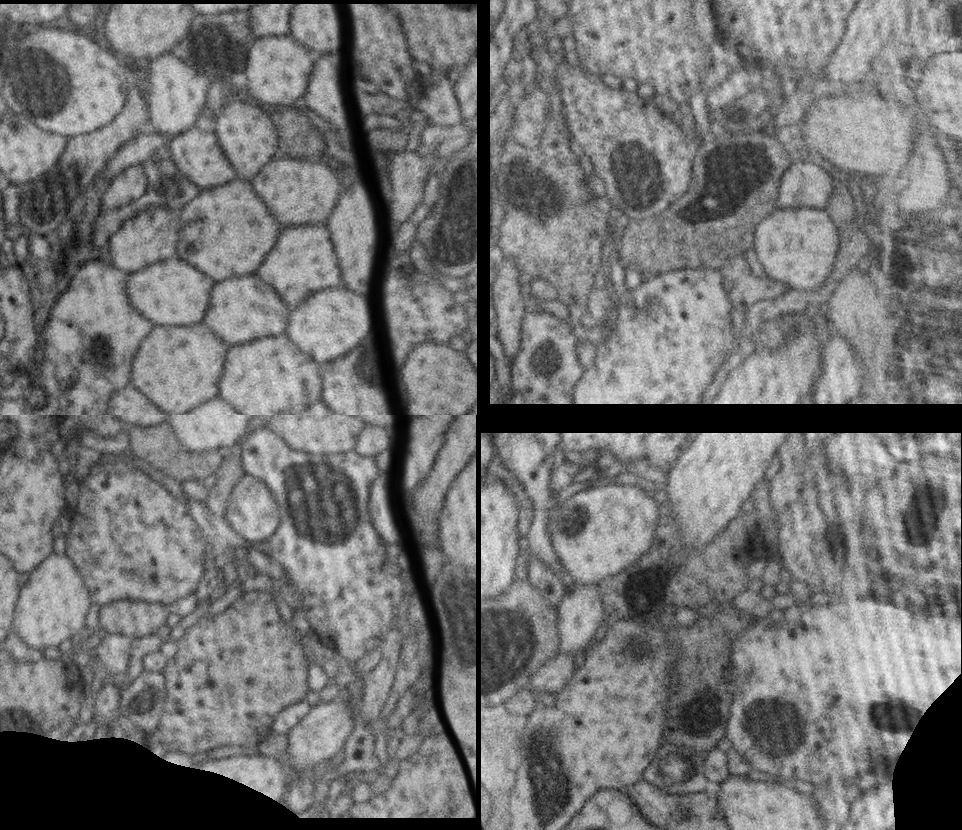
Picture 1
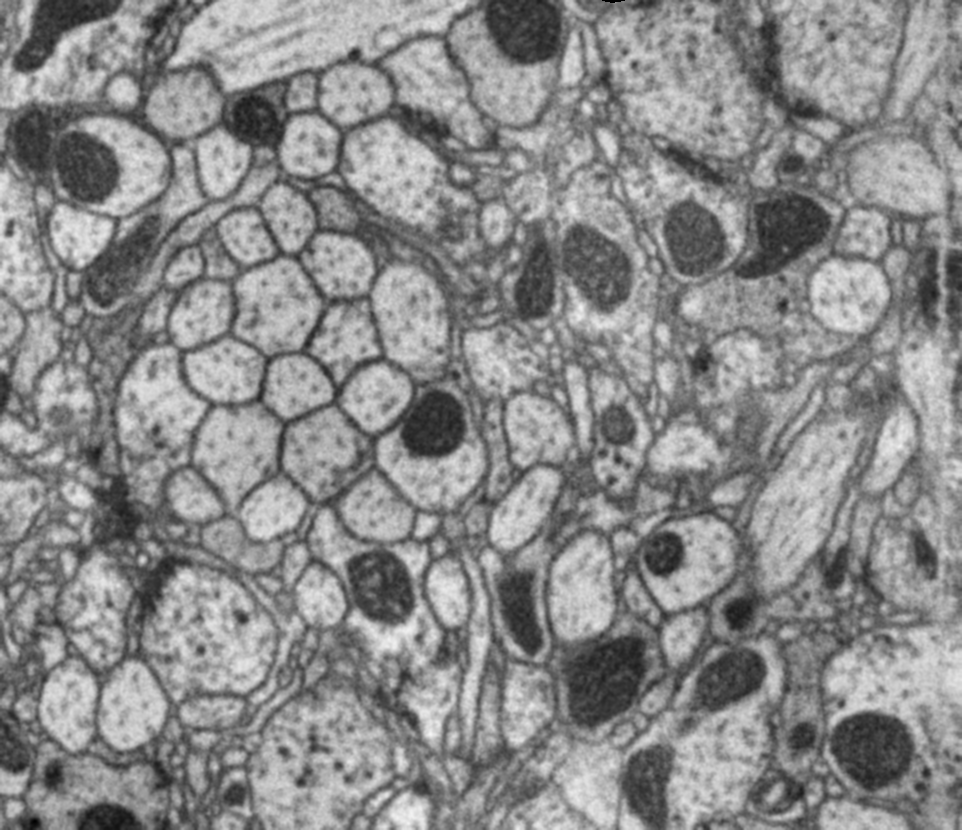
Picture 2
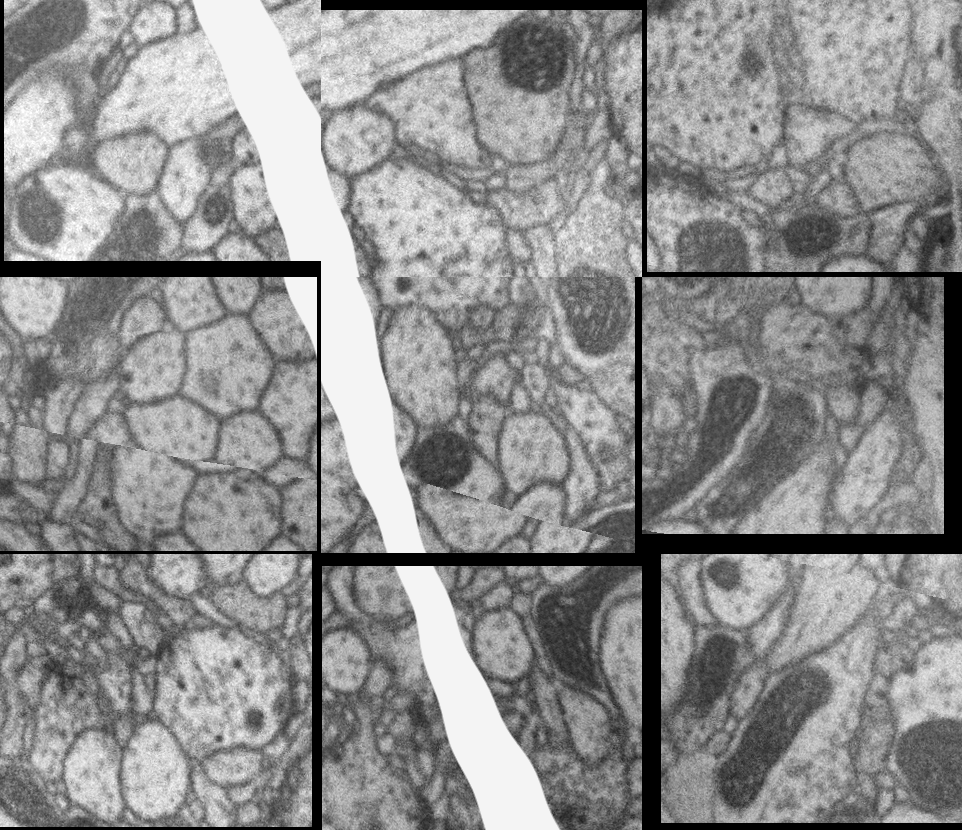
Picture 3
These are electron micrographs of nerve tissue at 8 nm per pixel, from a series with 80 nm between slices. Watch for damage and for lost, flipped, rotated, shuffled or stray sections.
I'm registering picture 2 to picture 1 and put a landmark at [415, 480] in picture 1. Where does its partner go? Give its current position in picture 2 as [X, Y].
[525, 548]

